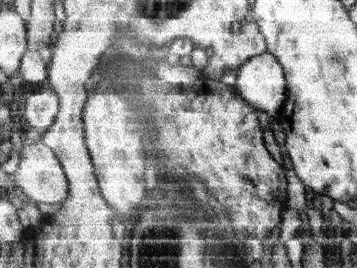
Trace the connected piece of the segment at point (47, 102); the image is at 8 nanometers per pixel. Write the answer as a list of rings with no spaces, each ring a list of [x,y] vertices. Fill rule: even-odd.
[[[53,88],[47,91],[31,93],[25,100],[25,109],[21,113],[25,127],[35,128],[44,135],[56,122],[60,112],[60,98]]]

